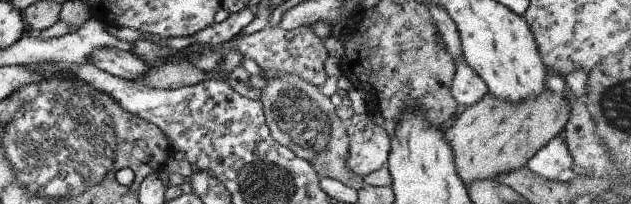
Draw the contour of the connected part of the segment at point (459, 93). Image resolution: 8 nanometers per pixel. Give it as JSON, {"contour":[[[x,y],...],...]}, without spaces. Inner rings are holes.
{"contour":[[[455,62],[455,73],[449,88],[459,106],[472,106],[487,92],[486,83],[464,62]]]}

